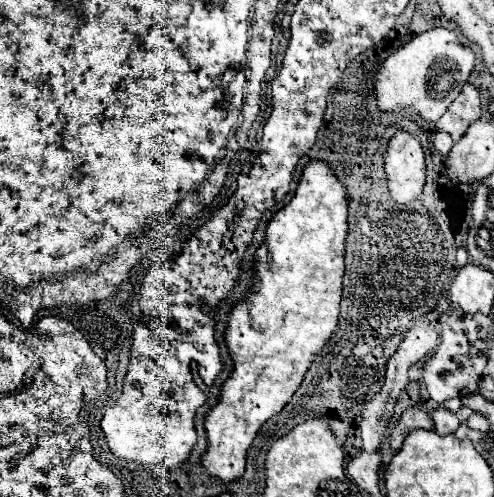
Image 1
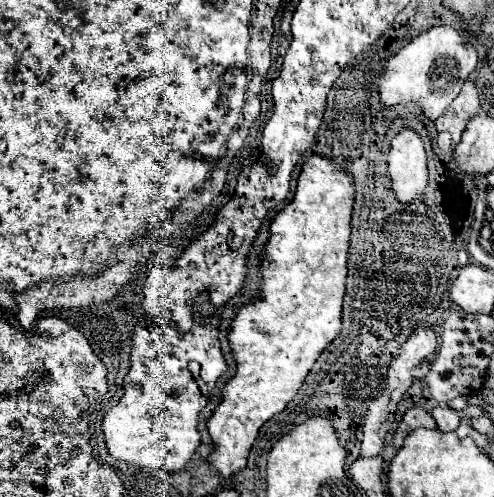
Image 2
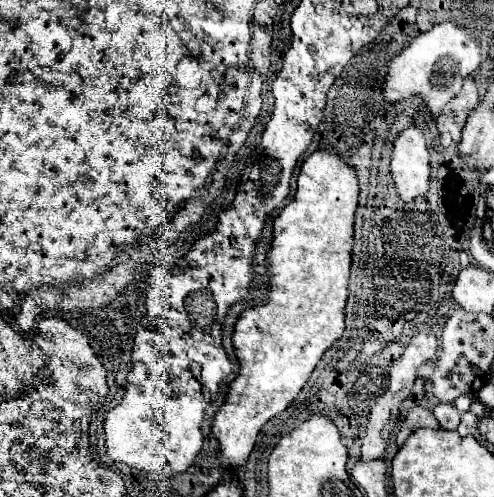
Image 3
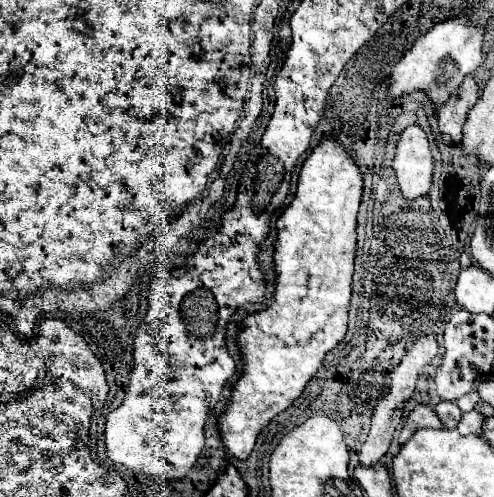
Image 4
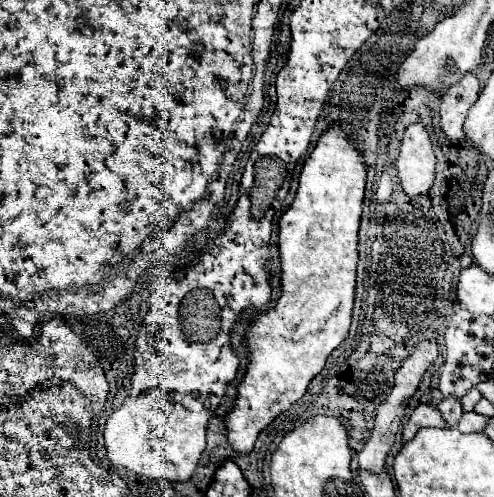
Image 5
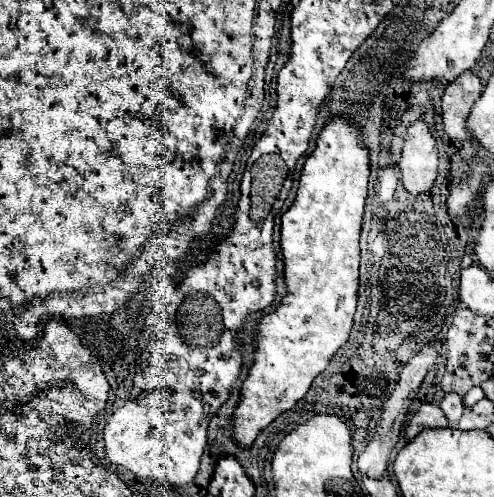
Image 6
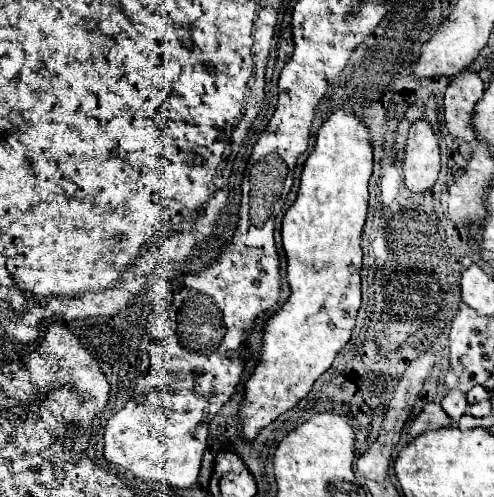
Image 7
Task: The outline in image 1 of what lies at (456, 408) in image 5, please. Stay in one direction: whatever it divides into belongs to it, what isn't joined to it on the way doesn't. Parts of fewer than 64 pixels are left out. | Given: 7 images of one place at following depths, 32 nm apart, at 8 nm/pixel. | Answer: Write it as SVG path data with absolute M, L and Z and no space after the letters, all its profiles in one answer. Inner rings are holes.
M438 406L434 412L432 412L432 420L434 420L434 430L440 434L440 436L446 436L446 434L452 434L456 432L456 428L460 426L458 418L454 412Z

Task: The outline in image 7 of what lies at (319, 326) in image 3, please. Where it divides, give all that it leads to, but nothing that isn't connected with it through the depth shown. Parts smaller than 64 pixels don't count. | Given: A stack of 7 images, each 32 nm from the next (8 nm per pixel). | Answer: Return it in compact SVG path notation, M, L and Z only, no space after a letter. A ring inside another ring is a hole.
M334 110L322 124L314 152L308 156L296 202L288 208L282 218L282 248L286 254L286 276L290 286L290 296L284 306L274 312L264 322L264 338L258 354L258 364L244 384L244 402L238 410L242 420L240 438L250 442L256 434L276 420L286 410L294 408L302 400L314 380L324 374L334 356L350 340L352 326L356 322L356 312L360 308L360 234L364 228L368 212L368 180L372 176L372 144L368 128L350 110Z

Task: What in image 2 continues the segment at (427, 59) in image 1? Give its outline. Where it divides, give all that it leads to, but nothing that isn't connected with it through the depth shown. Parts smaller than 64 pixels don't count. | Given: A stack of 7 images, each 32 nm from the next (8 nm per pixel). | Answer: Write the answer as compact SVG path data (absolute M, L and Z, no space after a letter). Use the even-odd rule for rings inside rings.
M436 26L416 36L400 52L388 58L380 80L380 104L386 108L414 104L428 120L436 120L444 114L446 106L458 96L464 80L478 64L478 54L472 38L462 30L450 26Z

